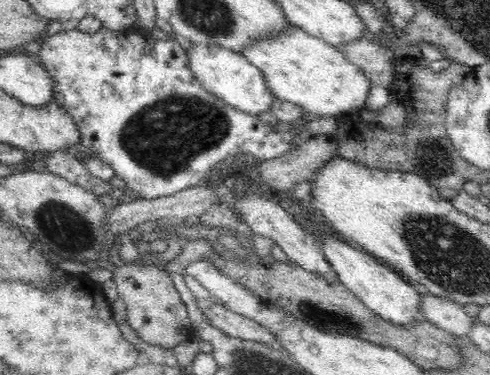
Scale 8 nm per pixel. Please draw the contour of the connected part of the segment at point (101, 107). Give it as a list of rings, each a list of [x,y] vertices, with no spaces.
[[[101,27],[97,33],[85,33],[74,28],[69,31],[61,31],[44,39],[40,52],[36,56],[40,64],[49,72],[50,78],[54,81],[53,101],[62,107],[65,112],[73,118],[80,131],[80,143],[83,147],[91,149],[94,155],[103,163],[109,165],[117,177],[120,177],[126,184],[124,196],[132,196],[144,199],[156,199],[164,196],[171,196],[180,193],[185,189],[200,187],[207,182],[214,172],[214,166],[219,161],[230,160],[237,153],[243,153],[259,162],[270,160],[291,151],[293,147],[304,138],[289,131],[277,131],[270,124],[259,120],[257,116],[241,112],[228,103],[221,101],[212,93],[209,93],[193,75],[188,68],[188,55],[172,39],[155,40],[151,34],[143,29],[134,30],[111,30]]]

